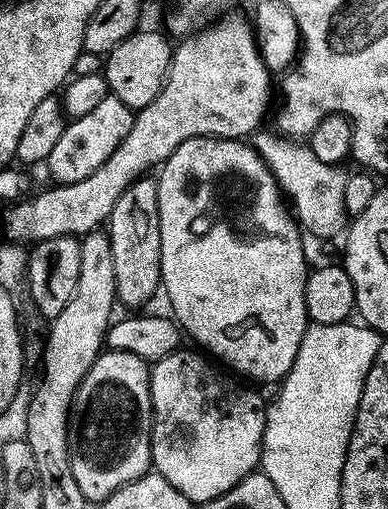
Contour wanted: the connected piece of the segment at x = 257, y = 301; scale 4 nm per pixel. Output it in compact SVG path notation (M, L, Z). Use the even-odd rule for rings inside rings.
M198 135L180 145L162 164L157 175L161 225L159 278L162 294L167 294L171 302L170 314L186 334L188 331L204 347L204 352L212 351L207 353L216 360L224 359L232 372L240 371L256 379L251 380L256 384L275 385L289 373L301 337L309 326L305 309L309 266L303 256L300 224L293 218L258 150L247 143L250 142L243 139Z

